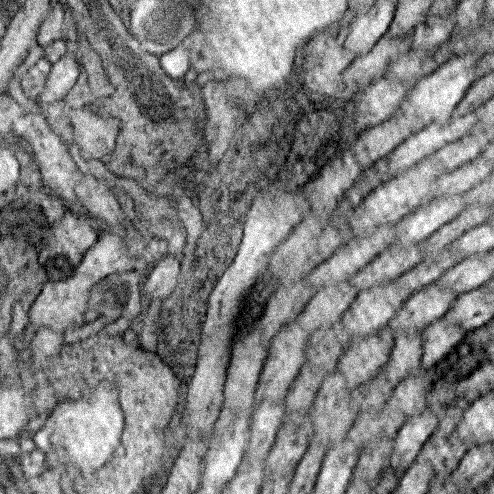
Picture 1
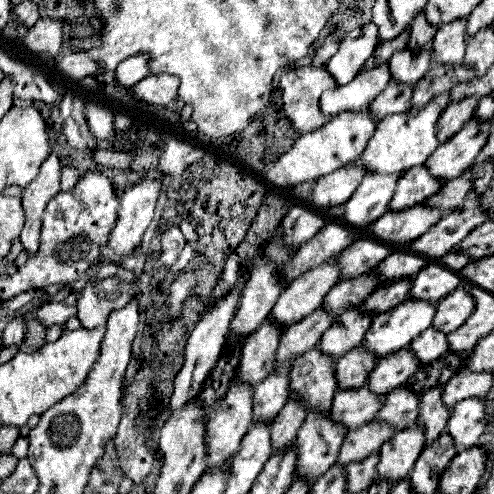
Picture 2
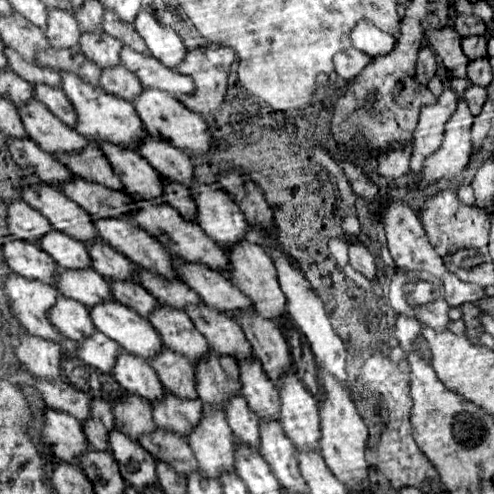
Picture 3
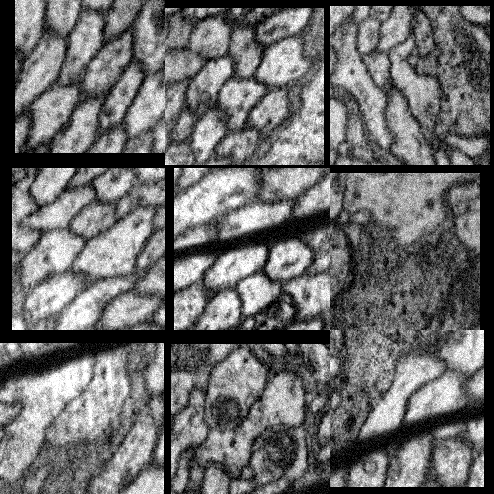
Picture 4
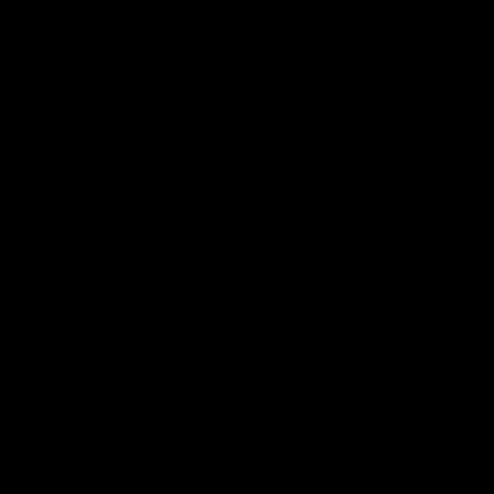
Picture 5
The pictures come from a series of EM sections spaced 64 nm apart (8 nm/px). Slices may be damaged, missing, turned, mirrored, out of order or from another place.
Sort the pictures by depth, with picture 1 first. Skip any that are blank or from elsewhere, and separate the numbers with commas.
1, 4, 3, 2

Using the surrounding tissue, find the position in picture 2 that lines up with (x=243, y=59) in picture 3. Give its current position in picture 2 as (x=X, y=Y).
(x=273, y=73)

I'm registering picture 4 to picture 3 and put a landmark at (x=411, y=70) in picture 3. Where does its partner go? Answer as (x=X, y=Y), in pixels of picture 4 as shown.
(x=441, y=40)

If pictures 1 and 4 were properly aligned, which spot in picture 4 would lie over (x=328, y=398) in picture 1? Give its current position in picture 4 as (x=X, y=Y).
(x=156, y=5)

